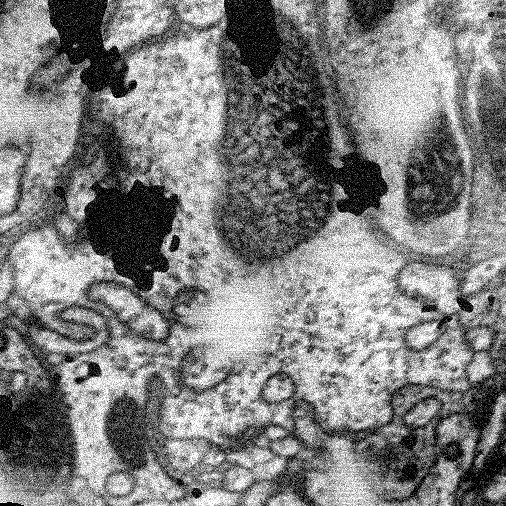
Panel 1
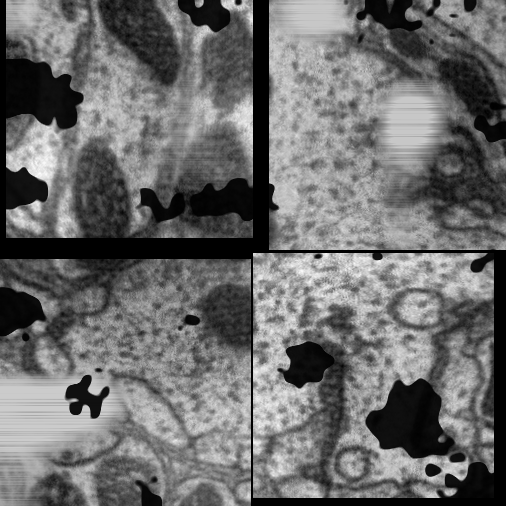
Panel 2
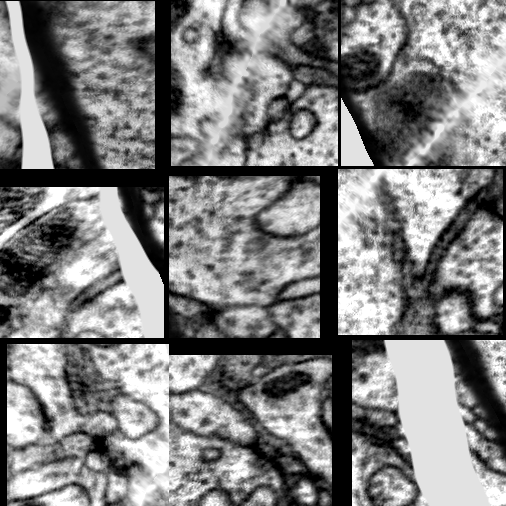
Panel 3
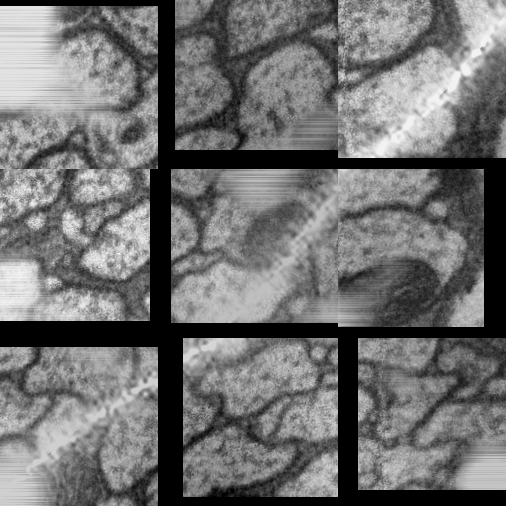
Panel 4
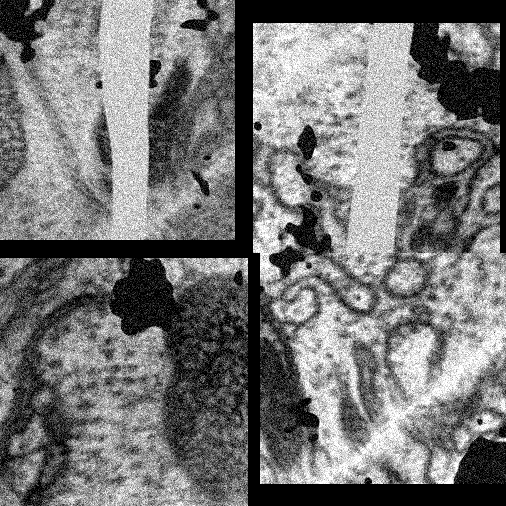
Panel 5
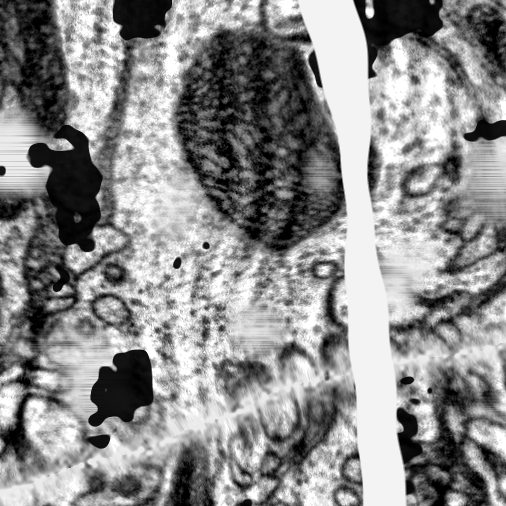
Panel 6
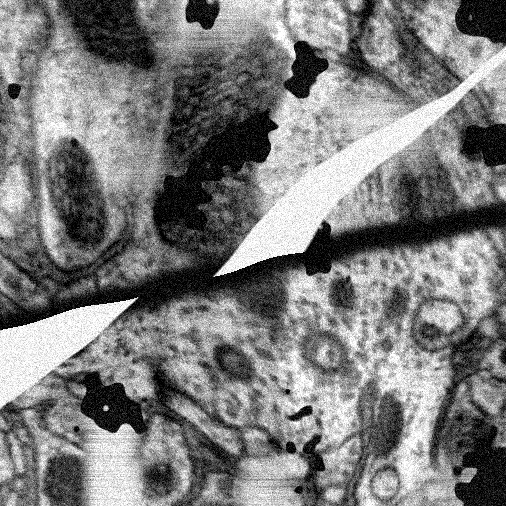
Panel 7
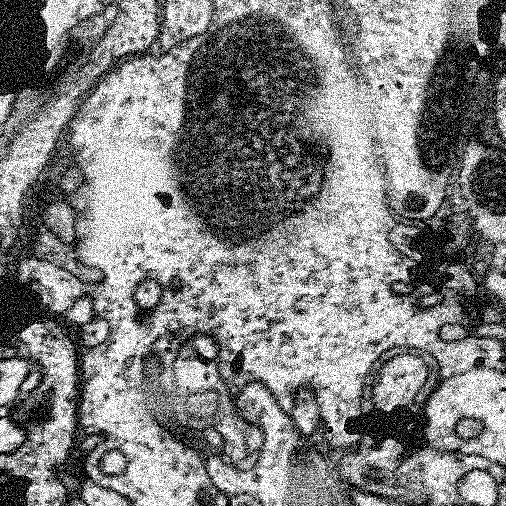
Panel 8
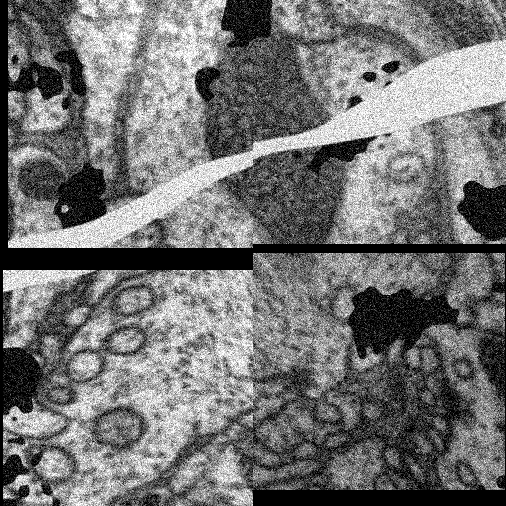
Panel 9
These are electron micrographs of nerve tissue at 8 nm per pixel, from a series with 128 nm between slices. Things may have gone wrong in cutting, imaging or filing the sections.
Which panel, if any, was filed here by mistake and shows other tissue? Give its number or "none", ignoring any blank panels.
4

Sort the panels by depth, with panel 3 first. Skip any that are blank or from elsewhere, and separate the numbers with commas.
3, 9, 6, 8, 5, 1, 7, 2

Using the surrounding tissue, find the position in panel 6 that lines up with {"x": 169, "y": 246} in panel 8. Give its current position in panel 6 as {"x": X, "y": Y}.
{"x": 333, "y": 249}

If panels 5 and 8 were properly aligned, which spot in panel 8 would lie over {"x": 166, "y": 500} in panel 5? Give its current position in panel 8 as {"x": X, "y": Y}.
{"x": 191, "y": 249}

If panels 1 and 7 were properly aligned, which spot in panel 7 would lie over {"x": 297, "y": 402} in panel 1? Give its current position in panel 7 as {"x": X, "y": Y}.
{"x": 215, "y": 379}

